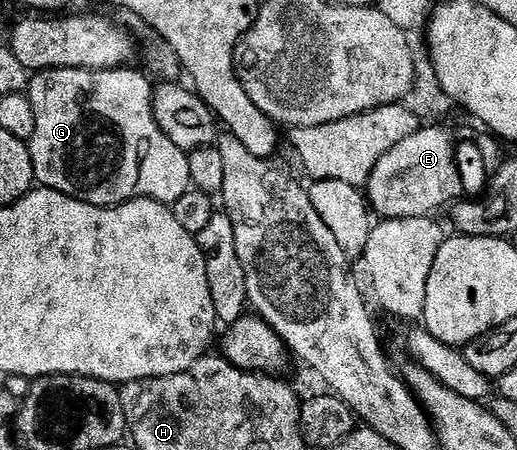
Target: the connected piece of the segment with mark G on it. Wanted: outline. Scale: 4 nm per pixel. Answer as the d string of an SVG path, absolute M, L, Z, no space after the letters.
M134 67L121 69L44 69L35 72L30 78L28 96L32 103L32 111L36 111L36 131L28 142L31 153L32 167L34 168L35 182L41 188L60 191L64 195L74 197L89 205L122 205L125 201L135 201L138 197L147 197L153 201L160 201L164 205L173 206L180 195L190 192L190 172L188 171L187 150L176 147L154 118L154 89L150 81L142 73L137 73Z

